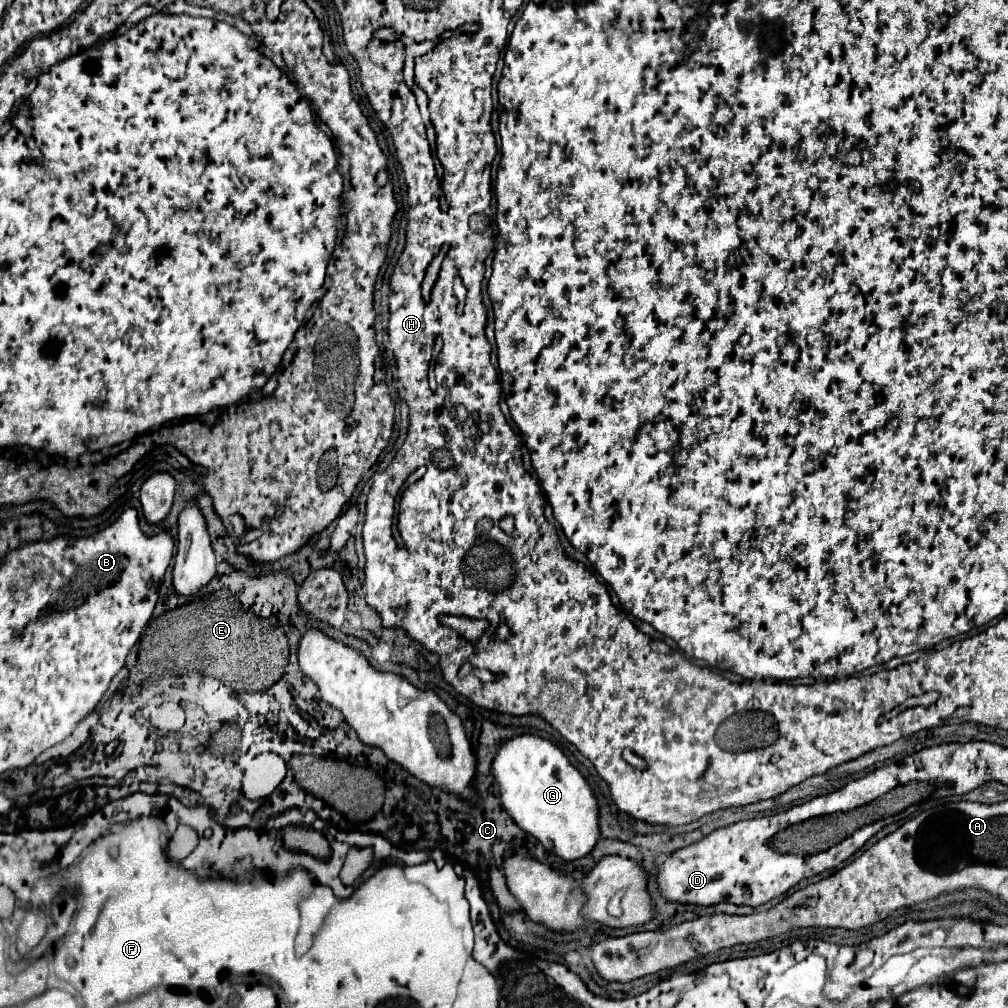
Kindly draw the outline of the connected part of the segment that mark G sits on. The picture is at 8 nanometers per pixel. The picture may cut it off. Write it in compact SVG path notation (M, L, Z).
M532 734L502 740L492 758L490 774L498 786L502 808L546 850L562 860L576 860L594 848L600 838L596 798L584 776L552 742Z

